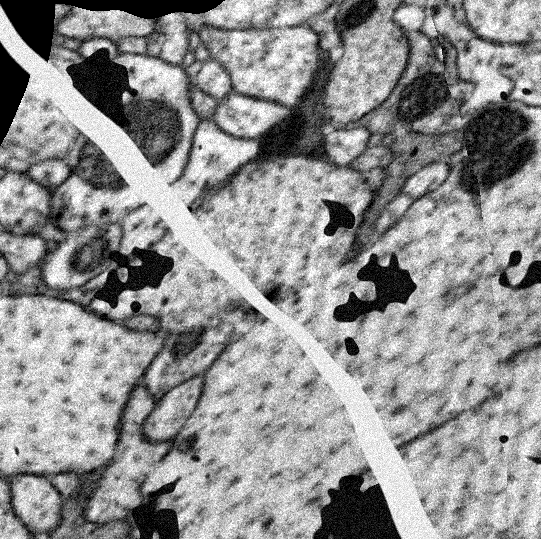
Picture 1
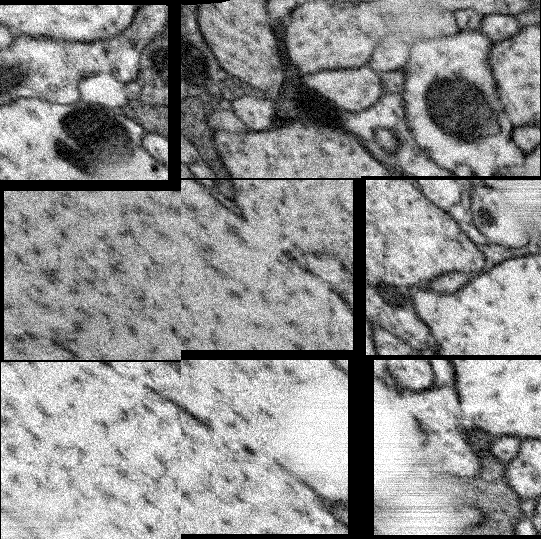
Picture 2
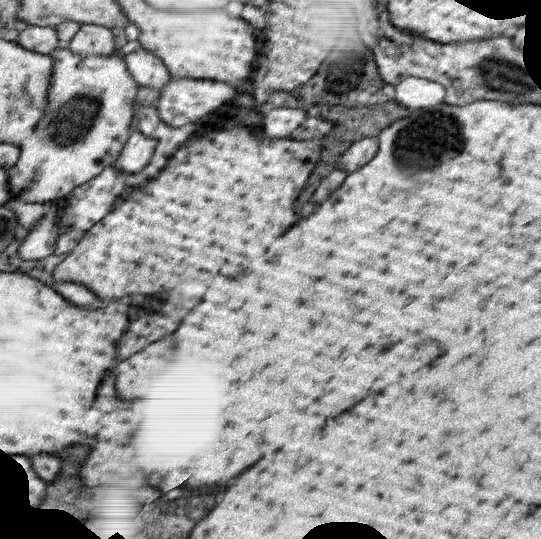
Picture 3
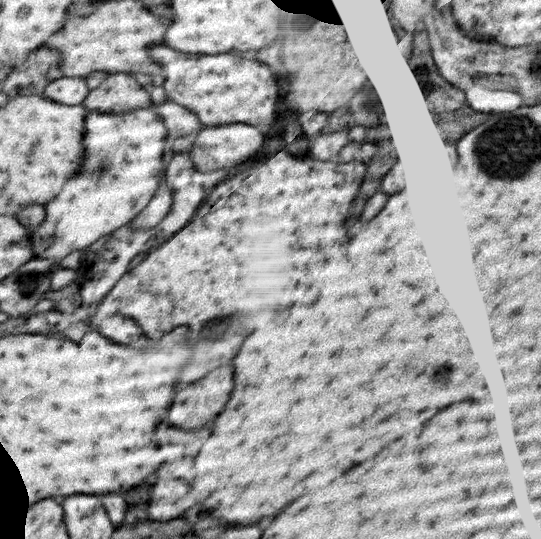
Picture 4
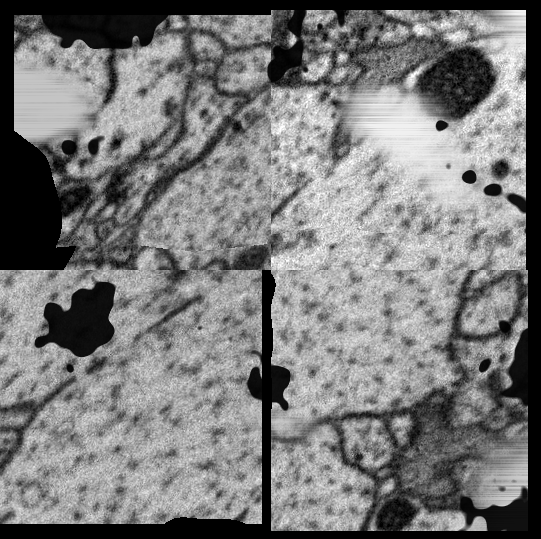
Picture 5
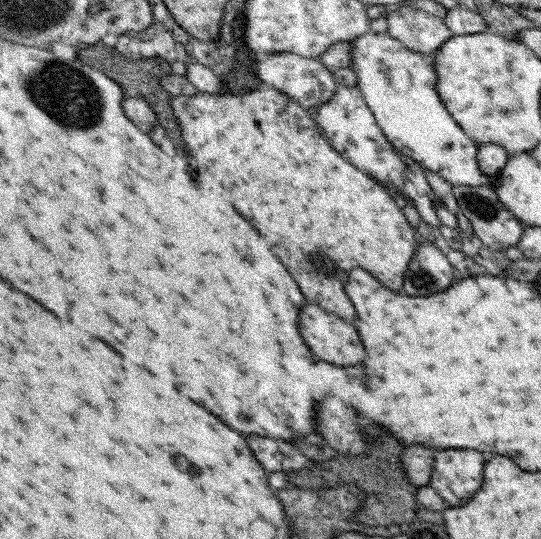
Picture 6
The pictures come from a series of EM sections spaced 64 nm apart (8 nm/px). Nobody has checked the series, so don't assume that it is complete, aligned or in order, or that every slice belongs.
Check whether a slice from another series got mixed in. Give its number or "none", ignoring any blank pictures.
none

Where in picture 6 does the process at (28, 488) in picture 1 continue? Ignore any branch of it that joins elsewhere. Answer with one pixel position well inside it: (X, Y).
(458, 474)

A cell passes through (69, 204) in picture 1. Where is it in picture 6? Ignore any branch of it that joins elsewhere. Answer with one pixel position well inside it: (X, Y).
(400, 86)

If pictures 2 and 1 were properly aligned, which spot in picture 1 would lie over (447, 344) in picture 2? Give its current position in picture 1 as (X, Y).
(130, 388)

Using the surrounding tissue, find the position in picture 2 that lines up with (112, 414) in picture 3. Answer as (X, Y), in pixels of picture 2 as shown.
(431, 400)

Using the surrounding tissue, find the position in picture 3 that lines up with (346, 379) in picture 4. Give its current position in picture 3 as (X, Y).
(295, 355)

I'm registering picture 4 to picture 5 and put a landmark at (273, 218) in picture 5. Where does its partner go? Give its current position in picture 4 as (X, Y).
(297, 288)

